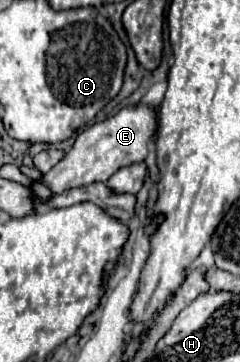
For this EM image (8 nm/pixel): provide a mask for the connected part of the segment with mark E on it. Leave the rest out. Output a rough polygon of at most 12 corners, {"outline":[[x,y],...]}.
{"outline":[[152,107],[86,127],[38,183],[52,195],[142,163]]}

